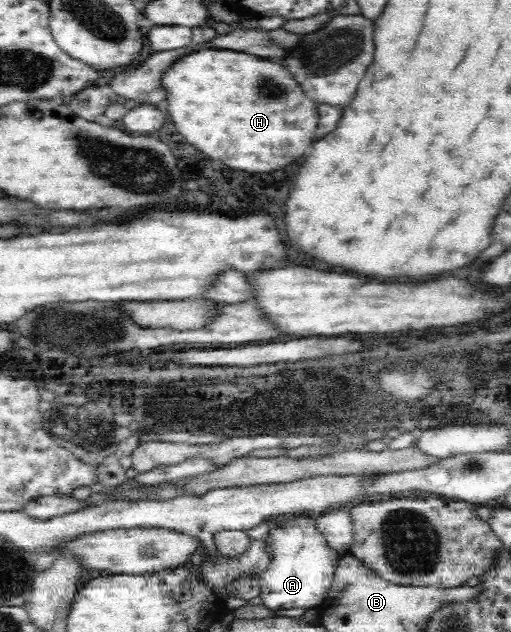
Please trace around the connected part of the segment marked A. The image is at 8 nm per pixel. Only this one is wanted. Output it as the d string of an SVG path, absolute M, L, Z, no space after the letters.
M304 514L296 516L292 524L284 521L285 519L279 519L270 522L270 530L264 538L270 543L272 563L262 577L258 577L262 605L274 611L292 608L320 609L330 592L334 572L341 557L328 548L326 539L317 529L314 517Z

